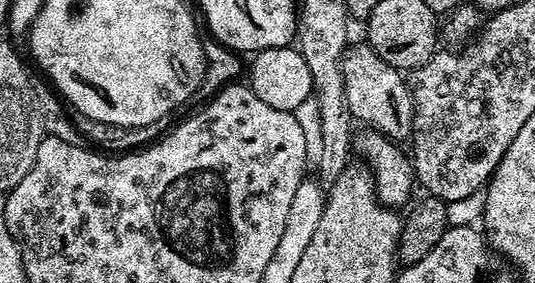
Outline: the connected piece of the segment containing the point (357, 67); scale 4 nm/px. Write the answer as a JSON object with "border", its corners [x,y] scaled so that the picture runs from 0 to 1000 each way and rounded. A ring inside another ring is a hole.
{"border":[[[660,152],[647,170],[637,205],[637,247],[645,346],[662,417],[736,505],[763,502],[772,477],[772,339],[764,332],[764,293],[751,247],[716,223],[686,152]]]}

